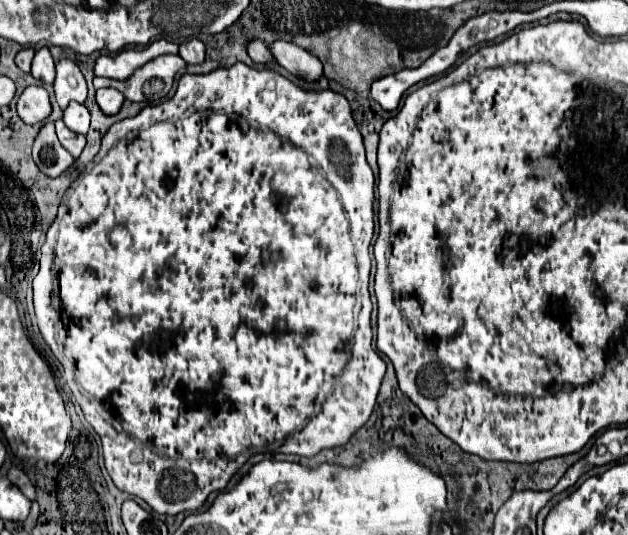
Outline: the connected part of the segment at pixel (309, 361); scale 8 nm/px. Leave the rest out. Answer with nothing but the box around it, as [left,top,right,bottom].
[34,62,386,516]

